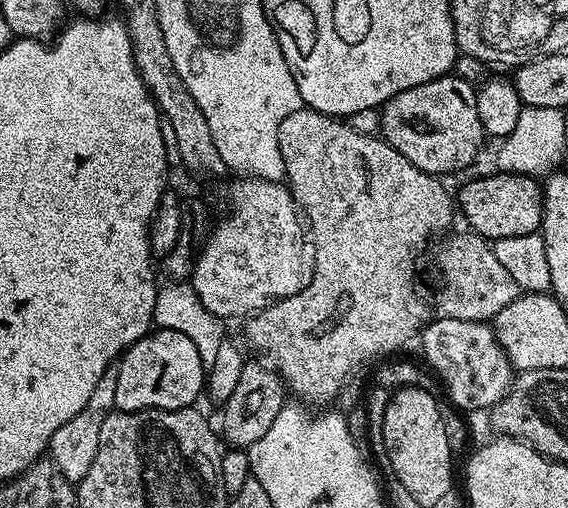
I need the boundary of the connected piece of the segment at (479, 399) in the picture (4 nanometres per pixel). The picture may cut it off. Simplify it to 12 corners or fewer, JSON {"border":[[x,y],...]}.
{"border":[[443,315],[427,368],[457,410],[491,410],[514,370],[495,328]]}

